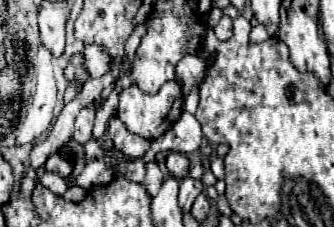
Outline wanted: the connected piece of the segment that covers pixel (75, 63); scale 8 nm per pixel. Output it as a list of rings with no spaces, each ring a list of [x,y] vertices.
[[[82,54],[70,58],[70,64],[66,68],[66,78],[68,78],[68,82],[86,82],[90,78],[82,64]]]

